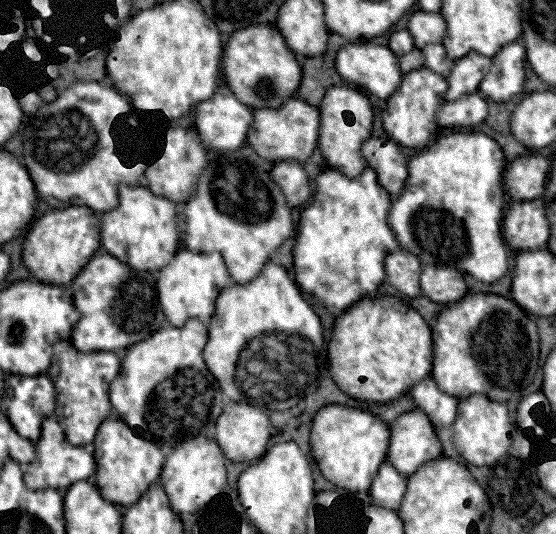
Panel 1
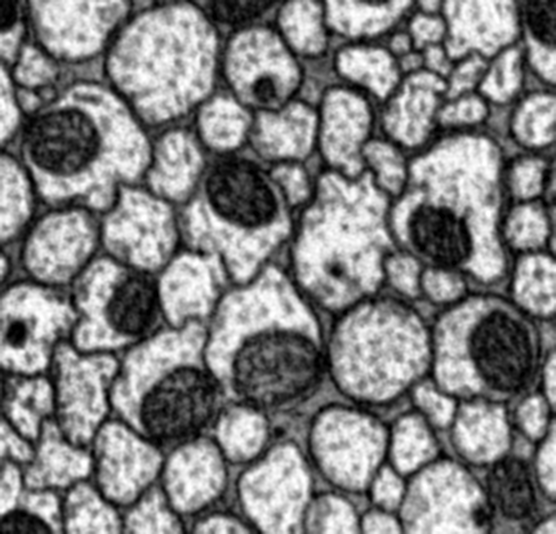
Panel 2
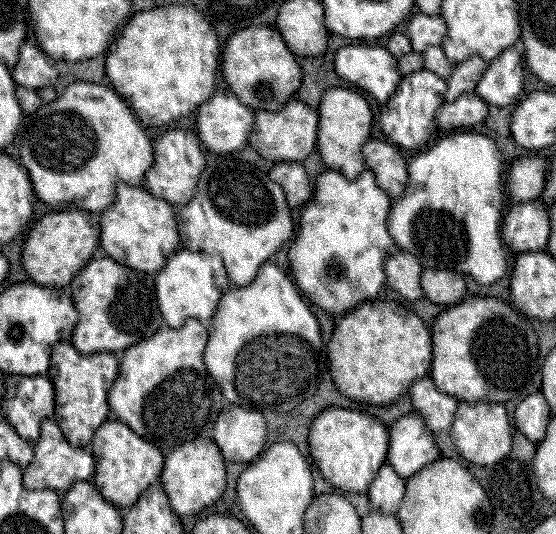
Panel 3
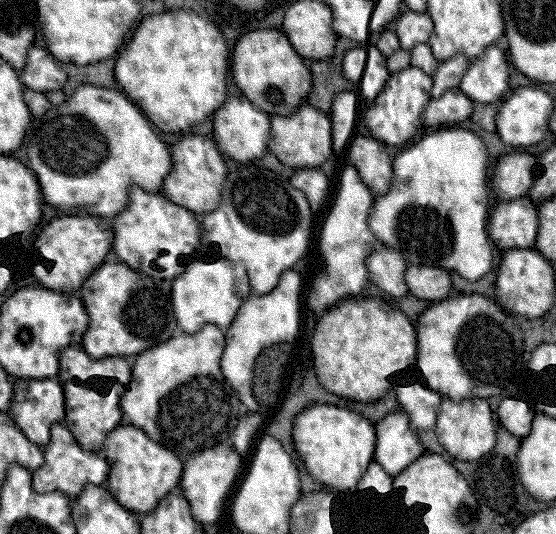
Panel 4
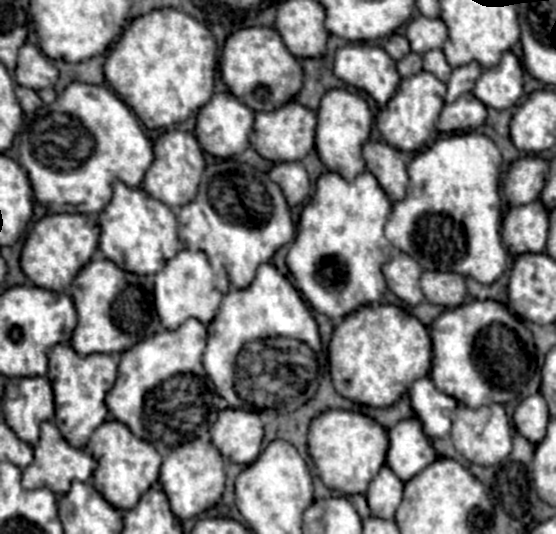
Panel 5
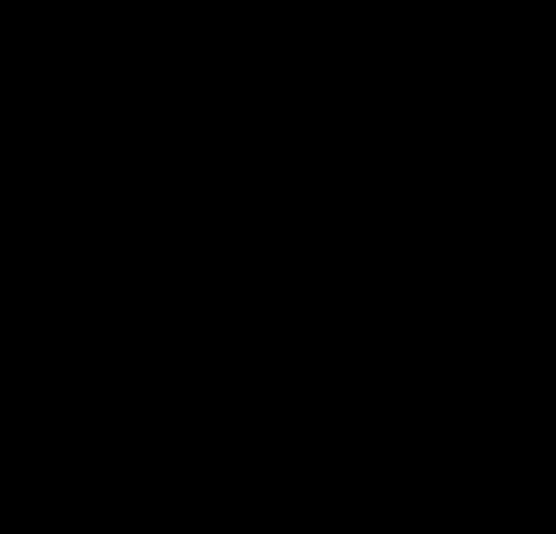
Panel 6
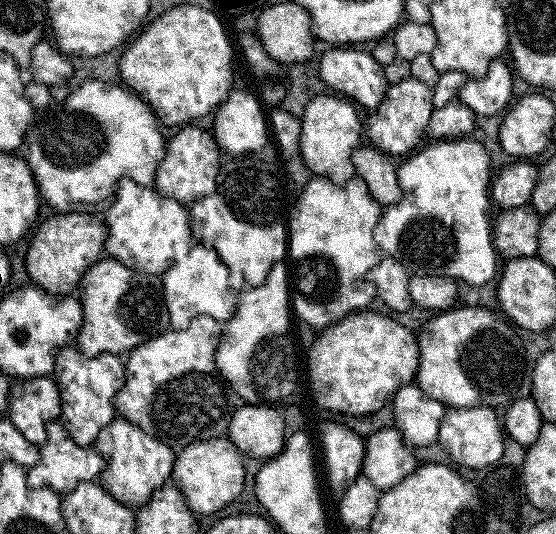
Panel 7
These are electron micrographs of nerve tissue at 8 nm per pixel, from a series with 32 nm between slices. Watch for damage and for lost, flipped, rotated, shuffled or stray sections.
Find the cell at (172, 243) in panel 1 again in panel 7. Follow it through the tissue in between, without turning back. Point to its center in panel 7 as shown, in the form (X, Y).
(148, 231)

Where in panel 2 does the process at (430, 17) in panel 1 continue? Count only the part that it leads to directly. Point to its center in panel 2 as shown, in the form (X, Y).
(424, 29)

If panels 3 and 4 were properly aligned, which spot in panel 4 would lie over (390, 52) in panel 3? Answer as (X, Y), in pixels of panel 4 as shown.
(380, 49)

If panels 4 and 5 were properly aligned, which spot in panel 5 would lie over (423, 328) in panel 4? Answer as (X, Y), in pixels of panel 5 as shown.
(438, 333)

